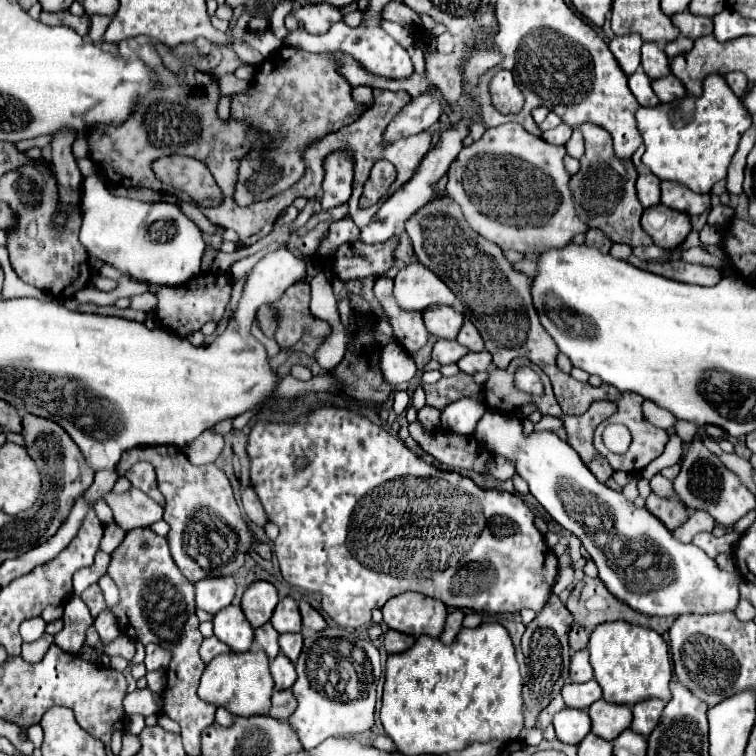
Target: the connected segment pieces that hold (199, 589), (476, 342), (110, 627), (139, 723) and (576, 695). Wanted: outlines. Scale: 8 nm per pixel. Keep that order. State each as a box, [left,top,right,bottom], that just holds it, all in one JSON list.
[[194,575,236,615],[456,321,484,351],[94,609,120,641],[124,715,146,735],[562,681,602,709]]

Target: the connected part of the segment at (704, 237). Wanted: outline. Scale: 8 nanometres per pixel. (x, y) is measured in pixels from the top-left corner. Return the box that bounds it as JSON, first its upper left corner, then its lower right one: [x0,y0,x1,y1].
[700,225,720,245]

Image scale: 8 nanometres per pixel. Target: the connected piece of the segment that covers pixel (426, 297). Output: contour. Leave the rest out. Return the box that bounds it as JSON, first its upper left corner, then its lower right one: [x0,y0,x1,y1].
[394,263,454,311]

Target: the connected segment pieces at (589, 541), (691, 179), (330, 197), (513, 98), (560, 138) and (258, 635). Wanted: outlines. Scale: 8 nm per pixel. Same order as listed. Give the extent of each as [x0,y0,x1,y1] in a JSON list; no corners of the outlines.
[[474,411,740,615],[636,75,752,193],[322,151,352,209],[490,71,524,113],[542,123,572,145],[254,623,280,661]]

